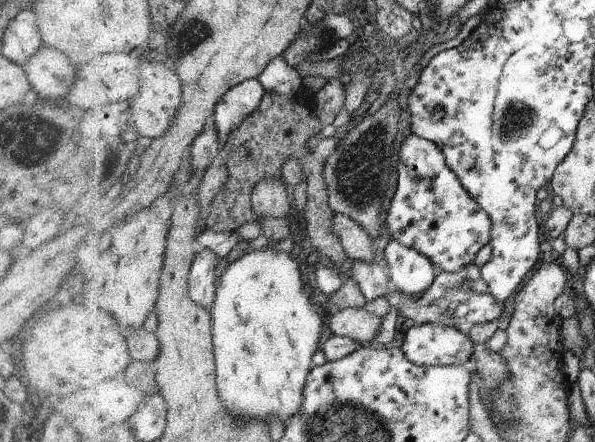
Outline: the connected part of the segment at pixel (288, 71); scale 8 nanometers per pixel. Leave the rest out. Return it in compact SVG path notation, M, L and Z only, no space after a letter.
M285 55L272 61L260 80L267 91L283 94L287 98L303 95L305 91L303 78L299 71L286 60Z

